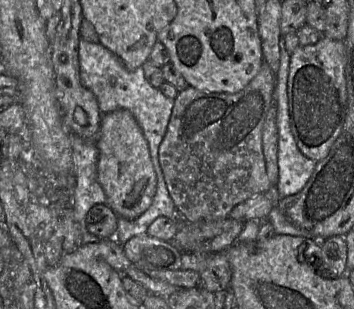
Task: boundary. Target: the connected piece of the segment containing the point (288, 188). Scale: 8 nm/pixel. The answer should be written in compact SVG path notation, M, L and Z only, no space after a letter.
M286 50L282 51L282 59L279 56L279 68L276 73L276 84L274 89L273 102L276 104L276 126L278 131L278 151L277 164L279 169L279 179L275 188L280 198L295 195L299 193L307 184L312 176L317 162L305 157L297 147L296 141L290 129L290 118L288 112L288 75L289 75L290 54Z

